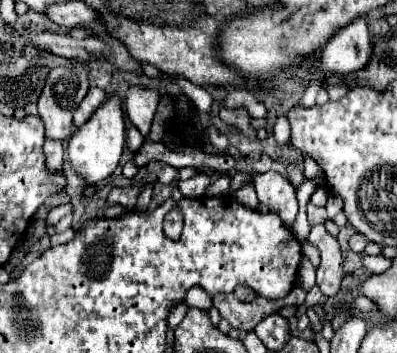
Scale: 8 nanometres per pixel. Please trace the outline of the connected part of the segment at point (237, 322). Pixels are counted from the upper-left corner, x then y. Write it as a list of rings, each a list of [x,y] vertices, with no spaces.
[[[292,291],[284,299],[268,299],[268,297],[256,297],[252,303],[238,301],[232,293],[228,295],[216,295],[214,307],[220,311],[220,315],[238,331],[252,331],[264,317],[278,313],[286,305],[300,307],[306,299],[304,291]]]

